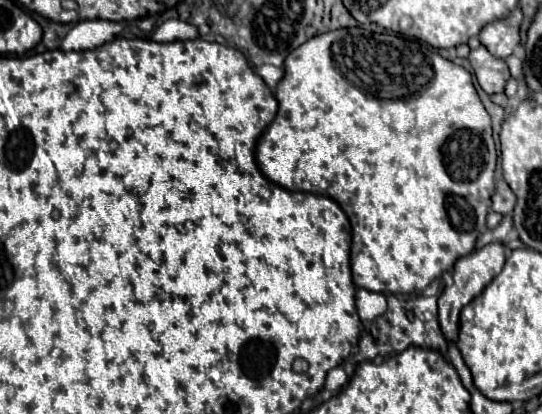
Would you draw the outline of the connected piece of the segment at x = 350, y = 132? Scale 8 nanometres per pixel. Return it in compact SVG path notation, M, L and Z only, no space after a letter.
M363 26L355 28L339 28L325 34L317 34L317 38L309 38L297 50L293 50L283 64L283 78L275 88L275 98L279 102L277 116L265 128L257 142L257 164L261 172L275 184L291 192L311 192L333 198L347 214L353 228L351 242L351 272L353 282L359 288L367 288L381 294L417 294L425 290L435 278L443 272L451 272L453 264L475 250L475 240L481 232L485 232L485 216L491 204L491 194L495 186L495 164L497 152L493 142L491 118L483 108L479 94L471 82L471 74L447 58L439 56L433 48L419 40L403 38L397 34L373 32Z

